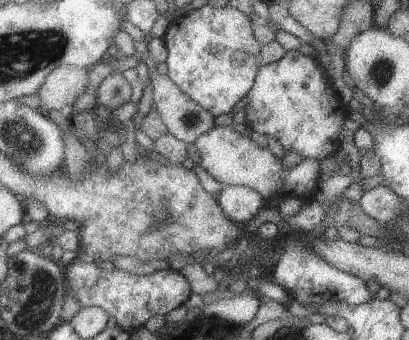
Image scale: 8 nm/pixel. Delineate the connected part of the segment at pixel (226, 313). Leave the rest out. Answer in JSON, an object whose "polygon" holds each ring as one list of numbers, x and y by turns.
{"polygon":[[248,290,237,293,237,296,221,298,209,304,196,303,196,307,201,310,202,317,213,317,235,324,243,324,255,316,260,302,261,299]]}

